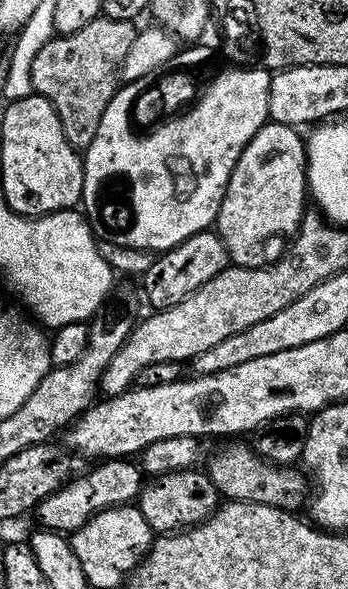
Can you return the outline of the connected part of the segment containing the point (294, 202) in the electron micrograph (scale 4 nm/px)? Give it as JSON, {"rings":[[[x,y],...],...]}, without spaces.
{"rings":[[[267,122],[263,124],[262,129],[251,138],[251,140],[248,142],[248,146],[244,146],[244,150],[240,154],[240,158],[236,162],[236,166],[232,170],[232,174],[226,183],[224,198],[218,207],[218,218],[216,221],[216,231],[218,233],[218,237],[222,239],[224,246],[228,250],[231,265],[239,268],[260,269],[264,266],[268,266],[272,262],[276,262],[287,251],[288,241],[302,225],[302,218],[308,211],[308,185],[306,183],[306,142],[303,133],[300,134],[298,132],[301,131],[299,131],[297,127],[288,124]]]}

